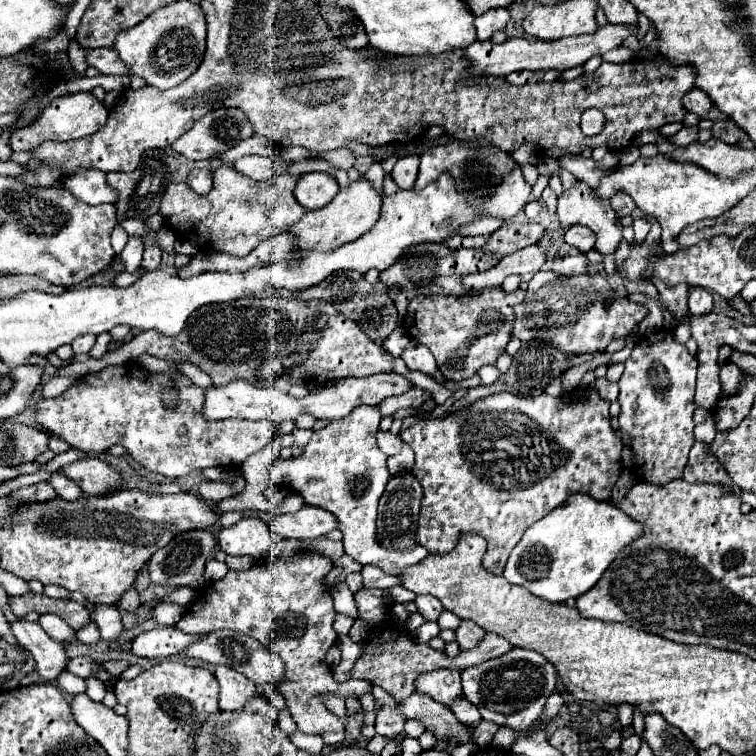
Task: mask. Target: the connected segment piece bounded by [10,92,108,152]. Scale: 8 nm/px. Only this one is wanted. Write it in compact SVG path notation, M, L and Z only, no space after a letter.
M74 92L74 94L64 94L54 98L48 108L42 110L40 118L34 122L34 126L26 126L20 130L12 132L10 138L10 148L12 150L32 150L34 146L38 146L44 140L58 140L58 142L68 142L68 140L78 140L84 136L90 136L94 132L98 132L108 118L108 110L106 106L92 94L92 92Z

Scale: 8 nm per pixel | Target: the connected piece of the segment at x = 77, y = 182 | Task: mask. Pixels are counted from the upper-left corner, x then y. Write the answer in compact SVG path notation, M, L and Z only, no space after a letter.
M78 170L70 178L64 180L64 188L68 188L78 200L86 204L102 204L116 202L118 192L108 186L106 174L100 170Z

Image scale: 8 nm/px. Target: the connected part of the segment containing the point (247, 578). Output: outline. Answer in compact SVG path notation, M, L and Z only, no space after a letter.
M298 552L292 558L274 558L274 560L264 560L257 562L250 570L230 570L222 580L212 582L210 588L202 590L204 594L202 600L194 600L182 620L176 624L182 632L214 632L222 628L238 630L242 634L248 634L256 640L260 640L266 648L270 648L284 664L286 664L286 682L280 684L280 692L286 698L288 712L292 714L294 722L298 724L298 730L308 732L308 734L318 734L326 744L340 744L344 740L344 724L338 716L328 712L324 706L322 694L334 692L338 696L362 696L372 690L372 684L366 680L351 679L345 683L336 682L332 676L330 666L324 662L324 656L330 646L334 646L338 634L334 630L334 618L336 610L332 606L330 594L330 584L328 584L328 574L332 570L332 560L328 556L316 554L316 552Z

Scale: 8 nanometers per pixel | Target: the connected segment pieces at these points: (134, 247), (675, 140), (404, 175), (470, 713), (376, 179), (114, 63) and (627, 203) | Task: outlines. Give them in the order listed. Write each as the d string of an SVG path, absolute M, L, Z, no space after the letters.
M130 236L124 250L118 254L118 258L124 262L126 272L134 272L140 266L142 252L144 252L144 240L140 236Z
M692 126L692 128L682 128L678 134L674 134L674 136L670 136L670 142L674 144L674 146L686 146L686 144L692 144L694 140L696 140L696 136L698 136L698 128L696 126Z
M402 156L398 158L398 162L394 164L392 170L392 178L398 184L398 188L412 188L418 176L418 164L420 164L420 156Z
M464 696L462 698L456 698L452 704L450 704L450 710L452 714L466 726L476 726L480 722L480 712L478 708L474 708Z
M372 162L372 166L370 166L370 168L368 168L368 172L364 174L364 178L366 178L366 180L370 180L370 182L372 182L372 186L374 186L376 190L380 190L380 192L382 192L384 170L382 170L382 164L380 164L380 162Z
M98 48L98 50L84 50L88 66L98 68L102 74L128 74L126 64L118 58L114 48Z
M618 192L618 194L614 194L614 196L610 198L610 202L612 202L612 208L614 208L614 212L616 212L618 216L630 216L632 210L636 208L634 200L632 200L626 192Z

